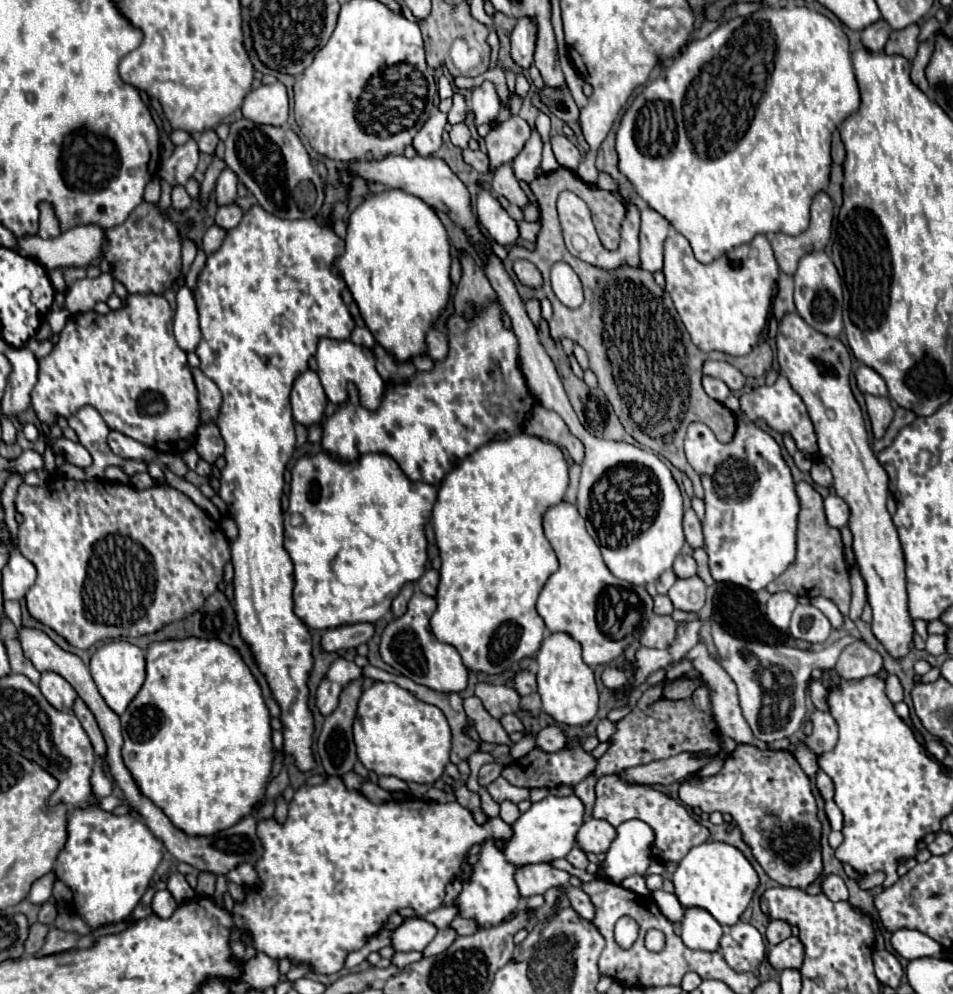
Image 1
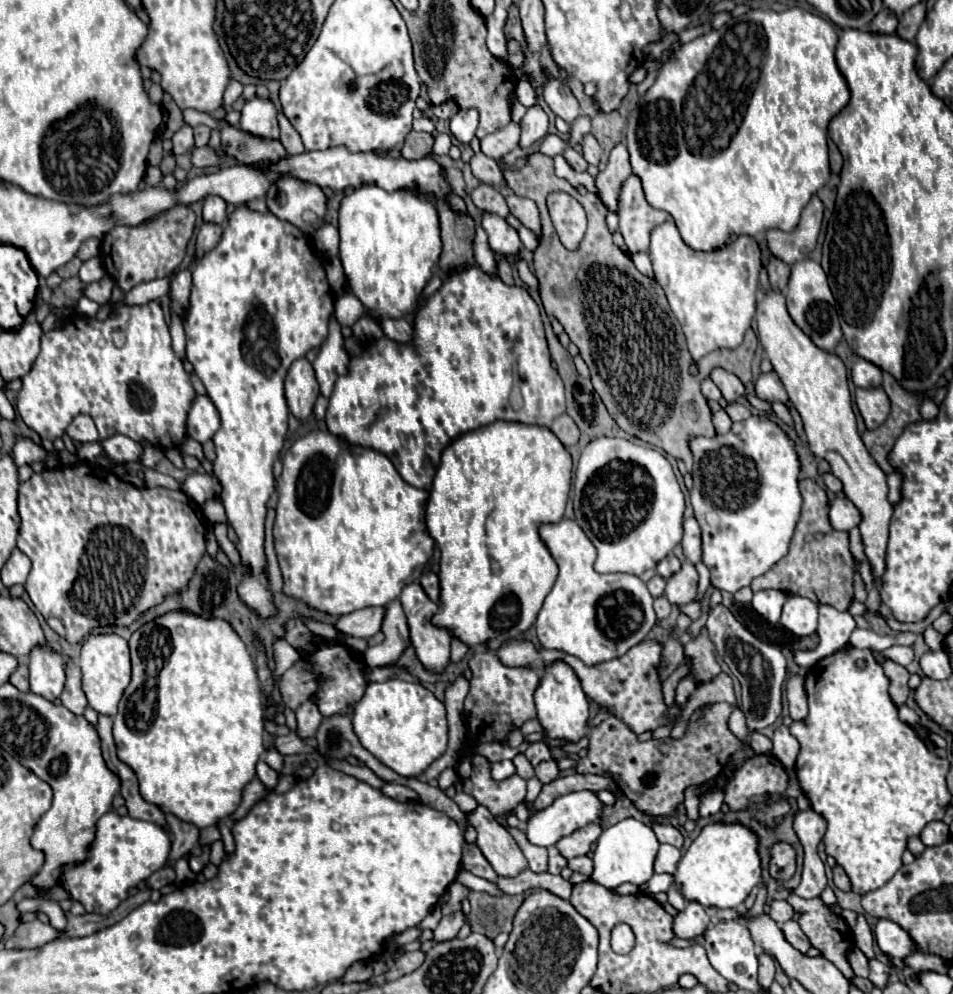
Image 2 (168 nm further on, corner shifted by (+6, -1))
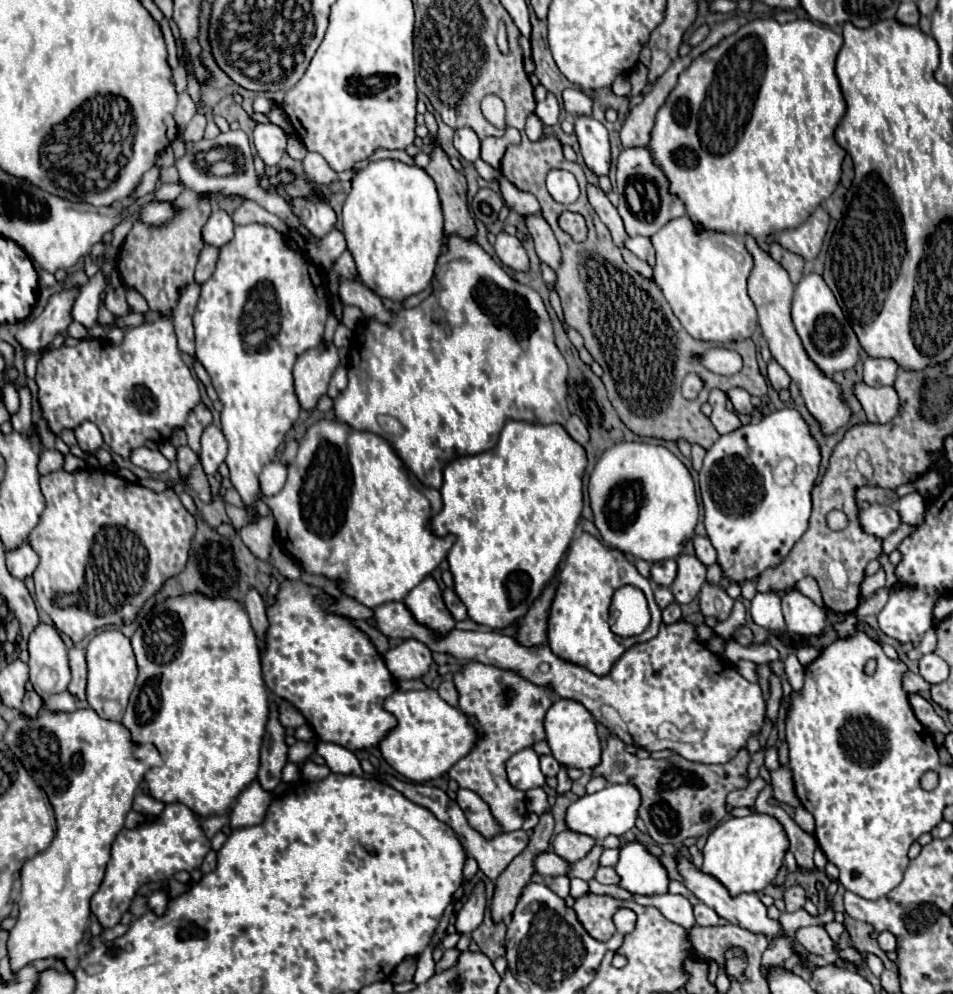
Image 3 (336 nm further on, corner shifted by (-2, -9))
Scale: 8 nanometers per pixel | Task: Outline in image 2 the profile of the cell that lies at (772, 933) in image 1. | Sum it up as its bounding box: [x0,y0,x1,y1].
[769,900,795,924]

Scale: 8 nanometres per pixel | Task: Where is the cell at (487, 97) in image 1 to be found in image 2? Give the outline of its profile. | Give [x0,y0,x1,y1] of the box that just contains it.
[449,110,477,144]

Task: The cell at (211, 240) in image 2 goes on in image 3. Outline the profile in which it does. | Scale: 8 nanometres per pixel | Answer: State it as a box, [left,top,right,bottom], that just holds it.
[195,244,219,284]

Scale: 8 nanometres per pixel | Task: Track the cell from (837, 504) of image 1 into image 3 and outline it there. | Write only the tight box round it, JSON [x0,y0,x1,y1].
[859,502,901,538]

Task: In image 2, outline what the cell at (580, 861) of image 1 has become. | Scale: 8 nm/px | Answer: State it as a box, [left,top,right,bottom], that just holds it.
[569,856,593,876]

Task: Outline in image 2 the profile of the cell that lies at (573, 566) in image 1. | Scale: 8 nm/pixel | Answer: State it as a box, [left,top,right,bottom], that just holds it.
[535,518,657,666]

